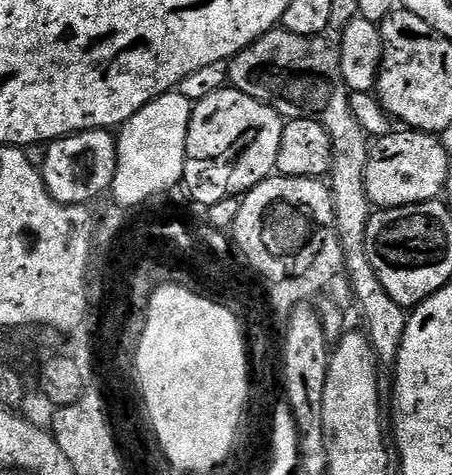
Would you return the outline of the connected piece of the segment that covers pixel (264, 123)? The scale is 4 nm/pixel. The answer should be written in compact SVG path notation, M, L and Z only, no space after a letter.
M223 88L212 92L205 99L197 101L192 108L190 116L190 128L186 132L186 152L188 160L210 160L224 154L228 146L236 146L244 134L252 134L256 138L256 132L272 130L278 134L278 128L284 128L285 119L274 108L254 100L254 96L246 96L246 92L238 92L231 88Z

